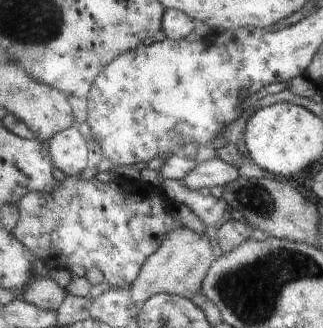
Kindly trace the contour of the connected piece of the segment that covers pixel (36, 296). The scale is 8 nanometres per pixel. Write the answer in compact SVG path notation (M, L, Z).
M35 277L27 287L24 300L46 311L59 311L70 291L63 288L55 279Z

